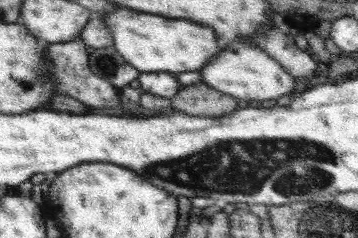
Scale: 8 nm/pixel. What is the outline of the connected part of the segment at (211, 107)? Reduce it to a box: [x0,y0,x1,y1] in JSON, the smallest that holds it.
[170,81,241,117]

